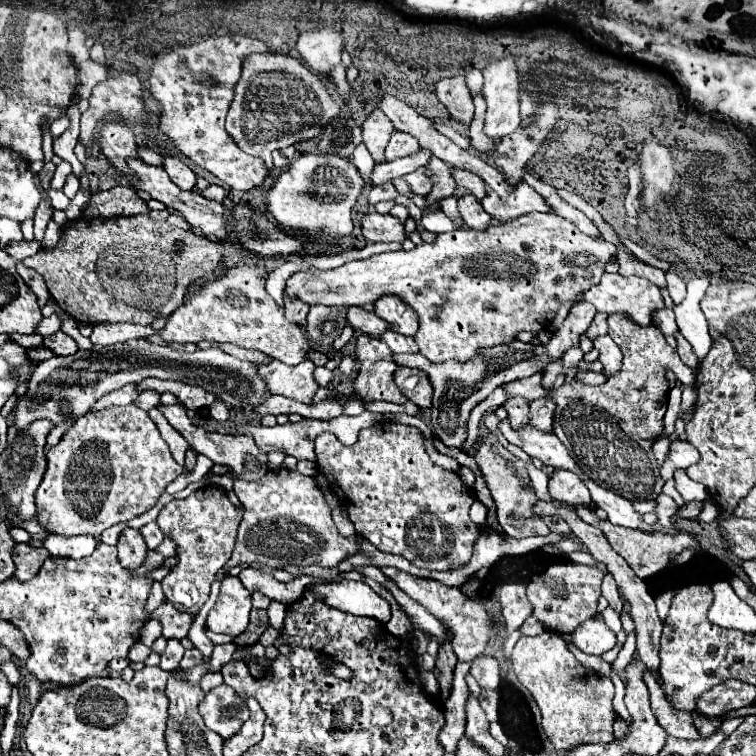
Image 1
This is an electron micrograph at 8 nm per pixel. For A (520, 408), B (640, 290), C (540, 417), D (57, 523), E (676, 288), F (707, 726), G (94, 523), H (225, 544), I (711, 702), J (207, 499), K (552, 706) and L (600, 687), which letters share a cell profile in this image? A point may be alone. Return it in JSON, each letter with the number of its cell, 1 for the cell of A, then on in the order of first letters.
{"A":1,"B":2,"C":3,"D":4,"E":5,"F":6,"G":4,"H":7,"I":8,"J":7,"K":9,"L":9}

